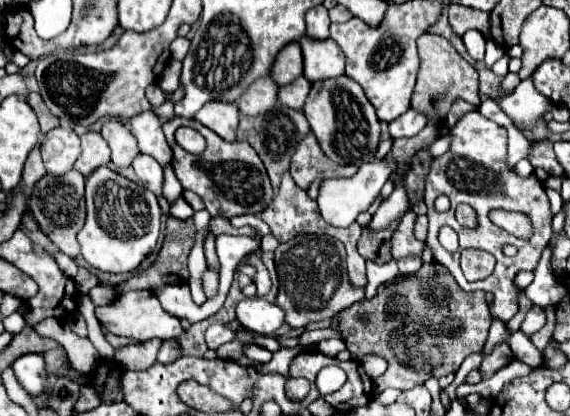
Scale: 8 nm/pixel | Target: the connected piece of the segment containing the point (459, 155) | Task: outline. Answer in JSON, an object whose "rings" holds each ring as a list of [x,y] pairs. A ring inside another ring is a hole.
{"rings":[[[471,111],[467,115],[463,115],[455,127],[451,127],[451,135],[453,135],[453,143],[451,143],[451,151],[433,159],[431,163],[431,171],[427,175],[425,181],[425,205],[427,205],[427,217],[429,217],[429,233],[425,239],[425,245],[431,249],[433,253],[433,261],[441,263],[443,267],[449,269],[449,273],[457,279],[459,287],[463,287],[465,291],[491,291],[494,300],[489,306],[490,313],[493,317],[499,317],[503,321],[509,321],[519,309],[518,294],[520,290],[513,285],[513,277],[515,273],[523,271],[533,271],[541,259],[543,249],[547,247],[549,239],[551,239],[551,207],[549,207],[549,199],[547,193],[543,189],[543,183],[537,175],[525,177],[521,179],[517,175],[515,169],[509,169],[507,165],[507,129],[497,125],[495,121],[479,115],[477,111]],[[439,195],[447,195],[451,199],[451,209],[445,213],[437,213],[433,207],[435,197]],[[459,203],[467,203],[475,209],[477,213],[477,227],[475,229],[467,229],[455,223],[455,207]],[[493,209],[505,209],[505,211],[525,211],[531,221],[533,221],[533,237],[529,241],[519,239],[511,233],[507,233],[505,229],[497,227],[495,223],[491,223],[489,219],[489,211]],[[443,225],[451,225],[457,235],[459,235],[459,251],[473,247],[473,249],[483,249],[487,253],[491,253],[497,259],[495,271],[483,279],[483,281],[473,281],[469,283],[459,267],[459,251],[449,253],[445,251],[439,241],[437,241],[437,231]],[[503,245],[515,245],[519,249],[519,253],[515,257],[507,257],[503,253]]]}

